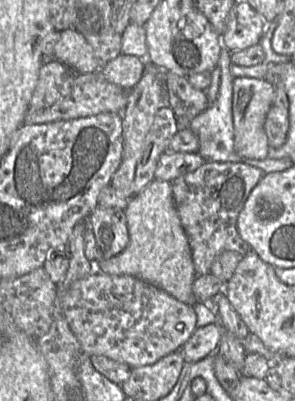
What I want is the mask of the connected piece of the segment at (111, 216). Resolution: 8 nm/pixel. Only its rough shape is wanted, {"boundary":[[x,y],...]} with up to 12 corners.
{"boundary":[[96,206],[86,219],[99,264],[129,243],[125,213]]}

